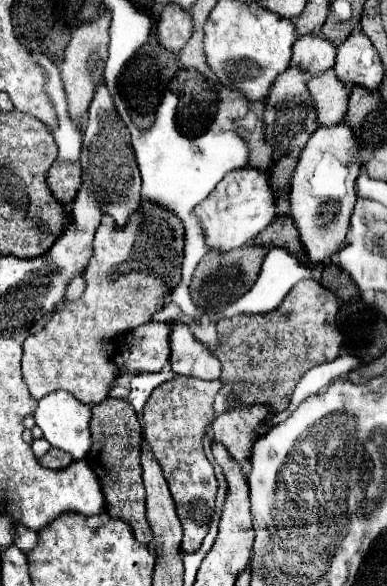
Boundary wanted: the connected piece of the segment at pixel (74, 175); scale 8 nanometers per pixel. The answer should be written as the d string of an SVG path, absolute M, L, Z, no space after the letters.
M56 161L50 171L48 171L48 177L46 177L46 185L50 189L50 193L56 195L56 199L62 203L62 205L68 205L78 187L80 187L80 163L60 163Z

